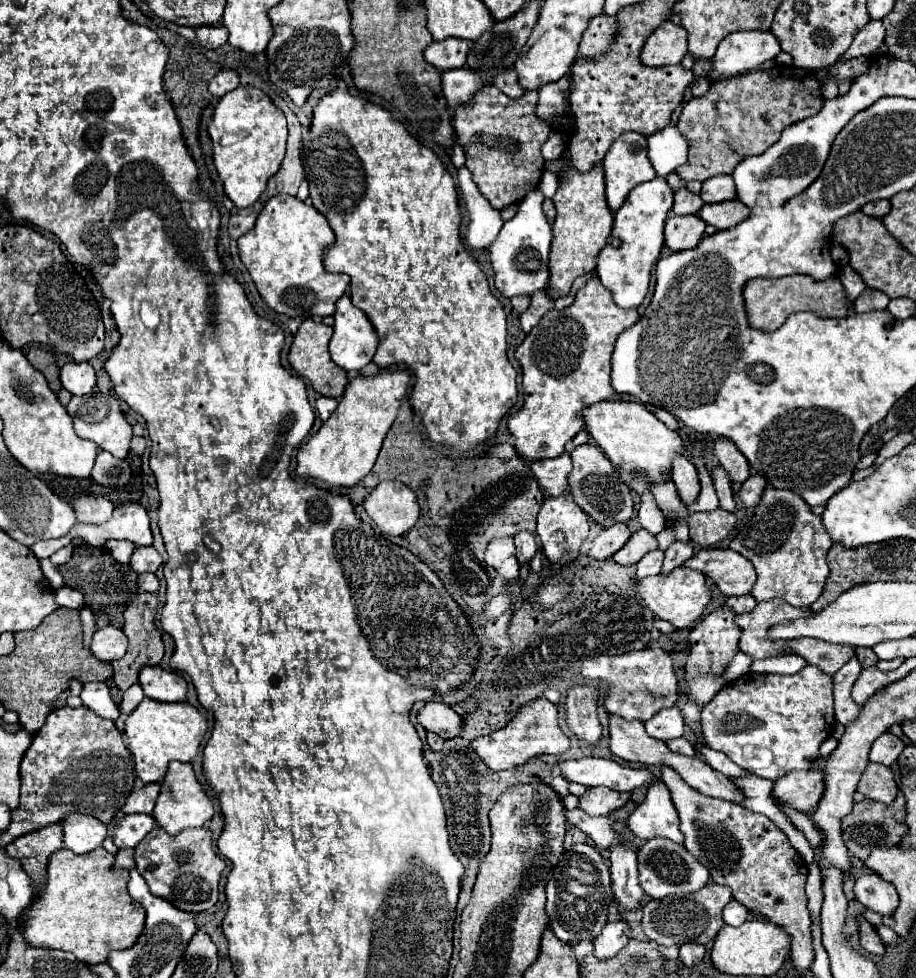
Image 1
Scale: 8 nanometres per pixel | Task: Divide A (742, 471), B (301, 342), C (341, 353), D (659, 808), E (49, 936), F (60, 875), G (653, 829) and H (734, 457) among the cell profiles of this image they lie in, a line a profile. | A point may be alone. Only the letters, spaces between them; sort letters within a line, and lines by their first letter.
A H
B
C
D G
E F

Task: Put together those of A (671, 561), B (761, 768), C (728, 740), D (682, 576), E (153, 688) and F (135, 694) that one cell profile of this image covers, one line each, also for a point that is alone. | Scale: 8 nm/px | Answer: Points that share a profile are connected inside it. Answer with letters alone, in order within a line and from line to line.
A
B C
D
E
F

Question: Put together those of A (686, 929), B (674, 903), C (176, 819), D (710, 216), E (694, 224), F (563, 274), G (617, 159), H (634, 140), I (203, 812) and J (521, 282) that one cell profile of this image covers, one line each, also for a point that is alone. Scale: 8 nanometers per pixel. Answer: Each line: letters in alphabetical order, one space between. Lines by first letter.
A B
C I
D
E
F
G H
J

